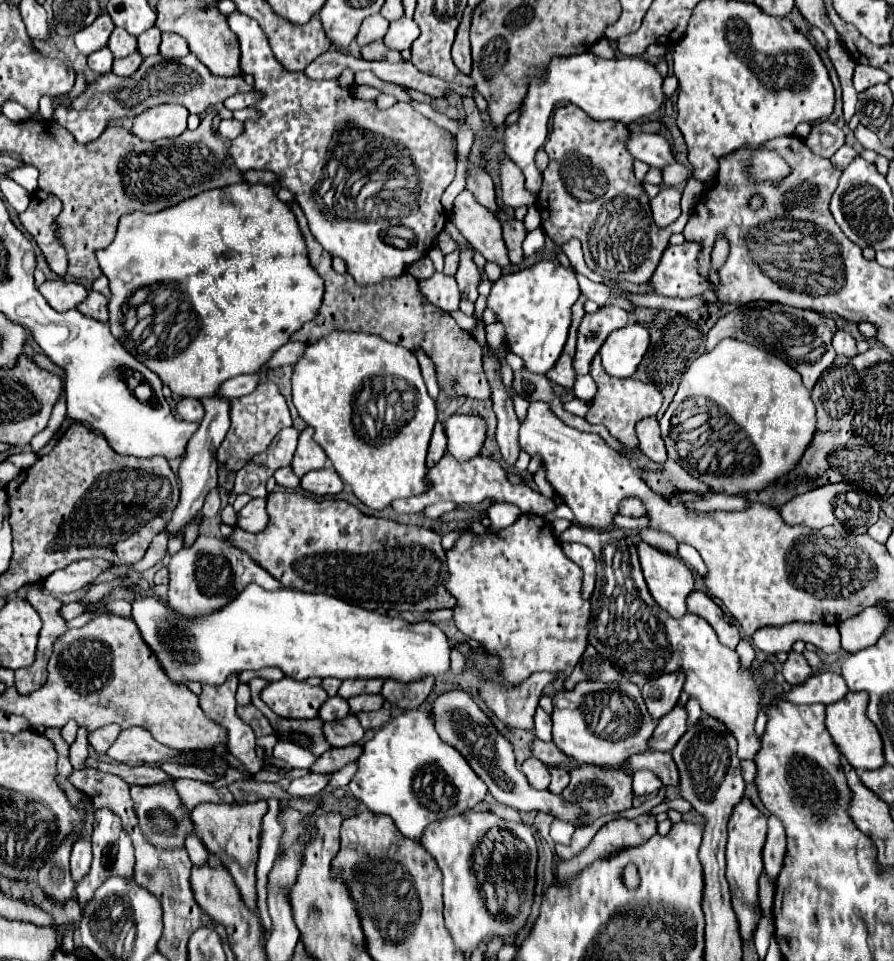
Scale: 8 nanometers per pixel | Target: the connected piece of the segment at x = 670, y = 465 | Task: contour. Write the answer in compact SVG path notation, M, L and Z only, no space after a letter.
M667 460L665 464L661 464L663 472L653 472L653 470L645 470L639 468L639 476L643 478L643 482L655 490L659 496L673 500L675 492L699 492L699 494L711 494L709 486L703 484L699 478L693 478L687 470L683 470L675 460Z

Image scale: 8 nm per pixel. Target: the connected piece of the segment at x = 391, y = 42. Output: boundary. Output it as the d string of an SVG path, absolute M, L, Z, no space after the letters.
M399 18L399 20L393 20L387 34L385 34L385 44L387 48L391 50L407 50L411 48L411 44L417 40L419 36L419 28L417 24L411 20L411 18Z

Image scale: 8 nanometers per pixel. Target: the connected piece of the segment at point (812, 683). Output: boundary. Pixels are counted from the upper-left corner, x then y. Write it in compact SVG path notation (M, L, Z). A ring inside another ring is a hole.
M815 672L807 682L791 688L780 695L783 700L793 704L831 704L847 694L847 684L839 674Z

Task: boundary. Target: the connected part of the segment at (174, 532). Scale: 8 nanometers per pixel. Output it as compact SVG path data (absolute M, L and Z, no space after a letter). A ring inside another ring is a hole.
M201 398L199 402L205 408L205 418L201 422L201 428L189 440L185 456L181 460L181 466L179 466L179 472L177 472L179 480L181 480L181 498L179 498L179 506L173 510L173 516L165 526L165 532L169 536L168 553L170 555L177 553L183 547L183 528L201 512L207 492L217 486L217 466L219 464L215 460L215 450L219 448L219 442L223 442L223 438L227 434L227 426L229 426L229 418L227 418L229 400Z

